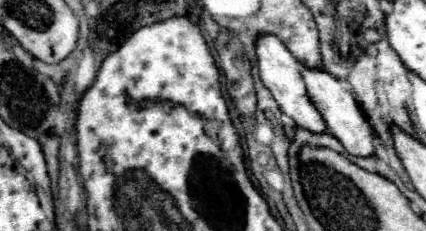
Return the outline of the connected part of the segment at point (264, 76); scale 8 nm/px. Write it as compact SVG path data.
M260 32L256 36L256 58L258 58L258 74L262 84L272 92L274 100L278 102L280 110L284 114L288 114L298 126L308 128L312 132L324 132L324 120L320 118L320 112L312 106L308 94L306 94L306 86L300 78L300 66L304 66L300 60L296 60L290 50L274 36L268 32Z

